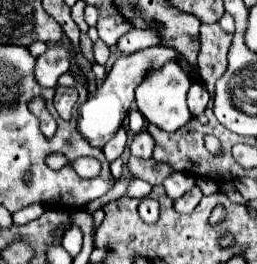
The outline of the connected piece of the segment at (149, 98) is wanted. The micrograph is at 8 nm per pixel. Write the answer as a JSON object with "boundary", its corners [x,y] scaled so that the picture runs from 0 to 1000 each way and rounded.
{"boundary":[[[696,223],[650,231],[634,254],[580,269],[564,284],[564,299],[525,337],[525,383],[533,383],[533,405],[541,405],[549,436],[580,466],[611,473],[619,489],[634,489],[650,504],[689,496],[696,481],[712,481],[743,451],[743,428],[735,428],[728,383],[720,383],[743,314],[751,307],[735,299],[735,284],[720,277],[720,261],[704,254],[704,231]]]}

